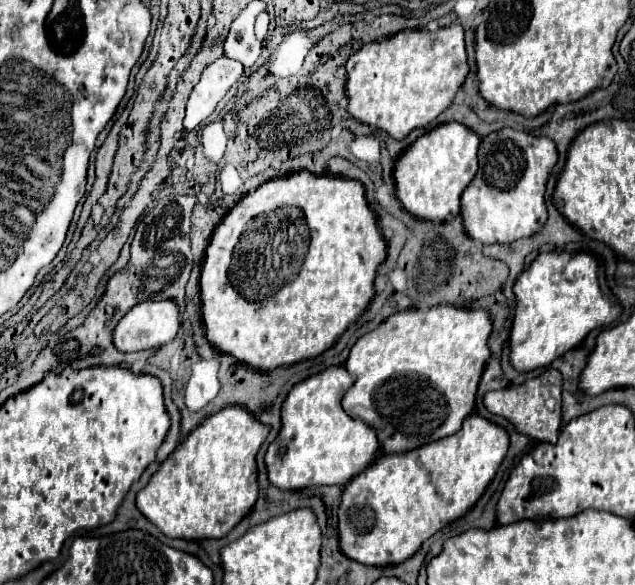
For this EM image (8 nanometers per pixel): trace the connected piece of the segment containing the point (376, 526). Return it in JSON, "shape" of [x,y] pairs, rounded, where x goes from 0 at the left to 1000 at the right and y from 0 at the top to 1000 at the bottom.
{"shape":[[[746,704],[728,721],[721,742],[709,749],[693,749],[690,756],[677,756],[639,776],[598,776],[576,803],[570,803],[570,810],[554,817],[539,834],[539,858],[532,865],[535,940],[576,968],[611,968],[639,961],[646,950],[655,947],[668,923],[696,906],[706,892],[731,882],[750,862],[769,824],[778,817],[787,790],[797,779],[797,769],[797,735]]]}

